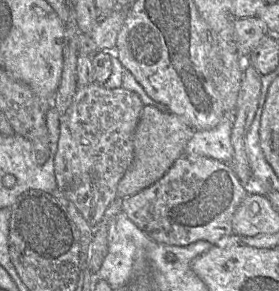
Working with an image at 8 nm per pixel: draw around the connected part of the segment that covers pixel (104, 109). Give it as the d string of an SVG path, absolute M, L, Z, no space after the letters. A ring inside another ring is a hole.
M94 82L85 86L77 86L71 105L68 107L66 112L62 116L60 116L60 137L58 141L58 149L54 159L54 173L57 187L70 201L75 204L76 208L80 211L85 220L92 227L95 227L101 221L104 212L106 211L110 203L118 196L118 183L127 169L130 167L134 158L134 133L143 108L144 104L142 103L139 95L135 92L127 90L123 87L109 89L102 84Z

